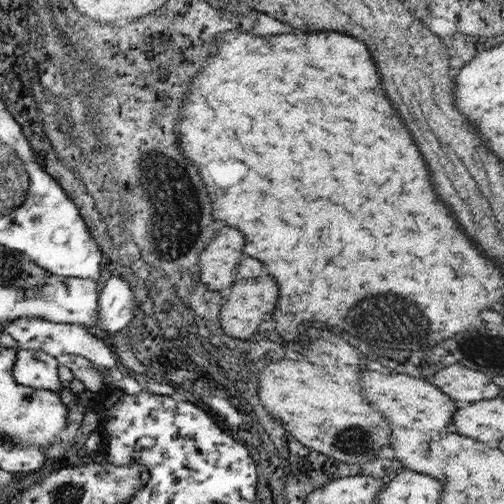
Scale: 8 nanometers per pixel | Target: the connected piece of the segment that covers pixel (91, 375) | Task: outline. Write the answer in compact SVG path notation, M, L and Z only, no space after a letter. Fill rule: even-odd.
M59 354L57 356L59 366L68 367L74 378L82 382L86 390L91 393L100 394L104 390L104 382L102 376L98 373L95 364L88 358L76 354Z

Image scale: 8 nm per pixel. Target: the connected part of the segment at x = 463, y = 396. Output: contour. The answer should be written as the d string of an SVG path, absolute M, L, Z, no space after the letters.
M458 364L436 372L431 383L453 397L460 407L479 400L500 397L502 389L492 381L492 377Z

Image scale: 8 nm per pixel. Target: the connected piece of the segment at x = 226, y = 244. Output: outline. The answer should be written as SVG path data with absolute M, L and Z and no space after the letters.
M224 226L220 227L218 236L215 236L210 241L209 246L202 251L199 273L201 281L205 284L206 288L210 291L219 292L231 288L238 279L237 272L241 257L246 256L246 254L242 254L244 242L246 242L246 238L244 238L244 234L240 230L236 230L236 228L224 228Z

